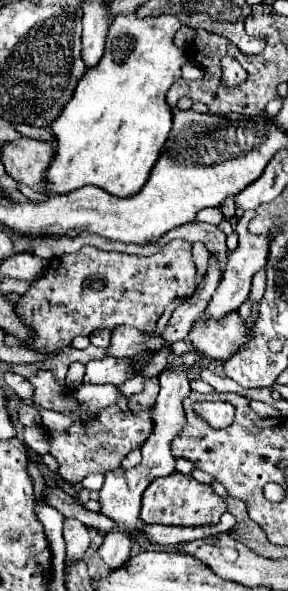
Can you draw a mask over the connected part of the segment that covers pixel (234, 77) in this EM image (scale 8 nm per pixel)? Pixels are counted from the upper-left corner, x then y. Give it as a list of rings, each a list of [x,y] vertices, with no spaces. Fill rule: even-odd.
[[[224,57],[222,59],[222,81],[224,81],[224,85],[240,85],[240,83],[244,83],[246,81],[246,71],[240,67],[240,63],[238,61],[234,61],[234,59],[230,59],[230,57]]]

